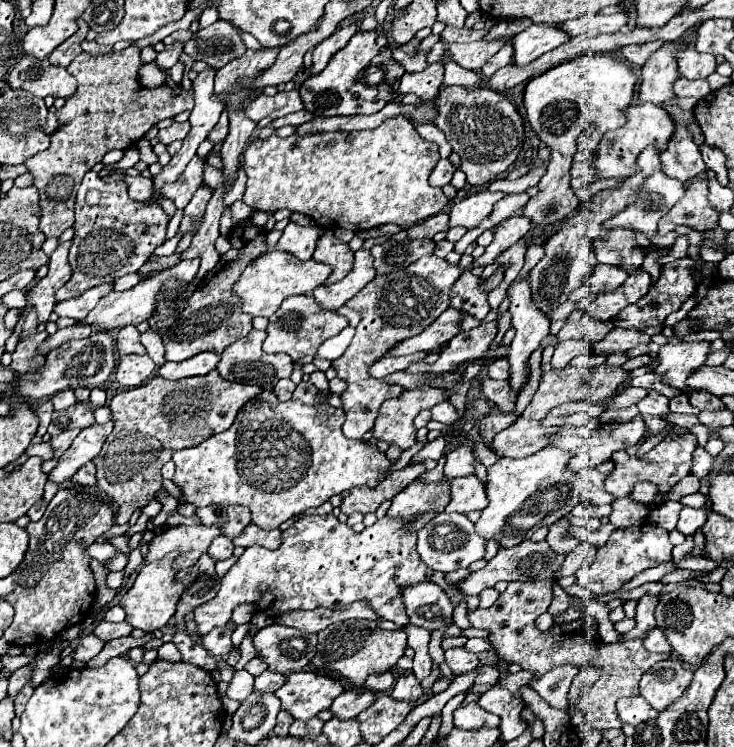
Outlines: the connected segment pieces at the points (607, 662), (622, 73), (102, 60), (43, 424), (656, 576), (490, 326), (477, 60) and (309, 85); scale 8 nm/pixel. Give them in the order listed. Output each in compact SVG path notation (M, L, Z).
M529 580L529 582L511 582L503 594L499 594L497 602L489 608L477 608L469 610L467 616L471 620L473 628L487 628L489 630L489 642L493 644L495 652L507 660L509 664L517 662L523 670L529 670L539 678L543 672L551 670L553 666L573 662L577 668L581 668L585 662L595 662L603 668L603 674L597 684L589 686L577 704L583 712L589 726L597 728L621 728L621 720L615 708L615 702L623 696L635 696L639 694L639 680L647 668L653 664L667 660L671 652L667 654L653 654L643 648L641 640L627 640L619 644L605 644L587 632L573 632L563 636L549 636L535 628L535 620L539 614L547 612L551 604L551 586L553 580Z
M581 54L563 62L549 72L535 76L525 88L525 108L533 132L551 148L551 160L545 176L537 184L539 192L529 198L523 216L537 226L553 226L563 222L579 200L569 186L569 170L575 154L575 140L581 132L609 132L625 124L625 108L633 102L635 74L631 68L607 54Z
M129 46L119 54L89 56L81 52L67 72L77 78L77 92L67 98L65 106L57 110L63 128L51 136L51 146L25 162L35 178L35 186L41 194L41 232L49 236L61 236L73 224L75 194L83 176L103 160L109 150L131 148L141 140L149 128L165 118L173 118L179 112L193 108L193 92L181 88L179 96L173 96L169 86L145 88L137 82L137 70L141 68L139 48Z
M51 400L43 402L43 404L35 410L35 414L39 416L39 430L37 430L37 436L39 436L39 438L43 438L43 434L47 432L47 426L49 426L51 414L53 414L53 404L51 404Z
M669 560L669 564L661 564L661 566L655 566L655 568L649 568L647 572L641 572L639 576L635 576L635 580L627 582L623 588L637 588L641 584L647 584L647 582L659 582L665 574L677 570L677 566L673 564L673 560Z
M495 321L482 322L480 326L469 331L463 331L452 338L435 363L413 363L405 371L411 373L449 372L452 367L481 358L490 347L497 331Z
M499 38L493 42L477 40L471 44L449 44L441 56L441 64L445 64L447 60L453 60L467 70L479 72L483 62L487 62L503 46L503 40L507 40L507 38Z
M369 30L369 32L357 32L349 44L339 50L327 64L327 68L317 74L309 76L309 80L303 82L299 88L301 100L305 104L305 110L313 112L315 116L351 116L351 114L375 114L379 112L387 102L391 102L399 92L399 64L391 56L391 48L387 42L387 36L383 30Z

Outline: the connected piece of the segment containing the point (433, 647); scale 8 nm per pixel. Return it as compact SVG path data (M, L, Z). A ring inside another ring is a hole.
M440 628L437 631L431 633L430 642L428 645L429 655L434 664L440 665L444 662L444 650L441 648L442 635L446 628Z

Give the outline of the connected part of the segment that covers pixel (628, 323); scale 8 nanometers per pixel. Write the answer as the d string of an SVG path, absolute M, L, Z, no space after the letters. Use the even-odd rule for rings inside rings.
M689 256L673 260L673 262L665 264L665 266L661 266L661 276L649 288L647 296L643 296L637 304L629 304L623 312L619 312L619 316L615 316L615 320L613 320L615 326L619 326L619 328L635 328L635 330L645 330L647 326L661 326L665 322L665 318L671 312L679 310L681 304L687 300L687 296L693 294L697 284L695 284L691 272L693 272L695 266L697 266L697 262L693 258L689 258Z

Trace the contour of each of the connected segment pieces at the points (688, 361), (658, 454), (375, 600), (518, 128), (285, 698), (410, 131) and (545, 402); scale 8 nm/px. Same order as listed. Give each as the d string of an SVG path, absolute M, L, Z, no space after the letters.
M679 342L665 344L659 350L657 374L663 376L663 382L671 388L687 392L687 378L691 372L701 368L709 356L709 342Z
M669 432L669 436L657 444L645 458L635 458L635 456L629 456L627 452L617 452L613 456L613 464L615 464L615 470L609 474L609 478L605 480L605 490L609 494L613 494L615 498L625 498L631 494L635 482L641 482L641 480L649 480L653 482L661 494L665 494L669 488L673 488L681 478L685 478L687 474L691 474L691 454L695 450L695 444L697 444L697 438L689 432L685 434L683 438L673 438L673 432Z
M303 514L283 532L283 544L277 550L253 544L243 552L223 576L219 594L193 610L197 636L205 636L213 628L225 626L239 604L255 604L259 612L275 618L293 610L335 610L355 600L367 600L385 620L407 626L409 620L399 592L405 586L429 582L433 576L433 570L419 560L415 540L417 532L411 530L411 520L403 518L385 516L357 534L333 514Z
M443 86L435 98L435 108L437 116L433 124L445 134L453 152L461 156L467 184L485 186L517 160L525 142L523 118L505 94L489 88Z
M295 672L287 676L283 688L275 692L281 708L293 718L307 720L323 710L329 710L333 700L345 690L341 680L315 672Z
M405 116L389 118L379 128L361 132L317 132L307 136L293 134L289 138L273 134L267 140L253 140L243 154L243 168L249 178L243 202L265 212L279 208L301 212L321 228L345 228L353 232L383 224L411 228L415 222L439 214L449 202L441 188L431 188L427 182L437 162L437 144L423 140Z
M565 366L563 370L551 370L551 372L543 372L541 376L541 384L531 400L531 404L525 408L523 416L531 418L531 420L543 420L547 416L549 410L553 410L559 404L565 402L591 402L591 404L603 404L607 398L611 398L621 386L627 386L631 382L631 376L627 370L623 370L621 366L595 366L595 368L573 368L573 366Z

